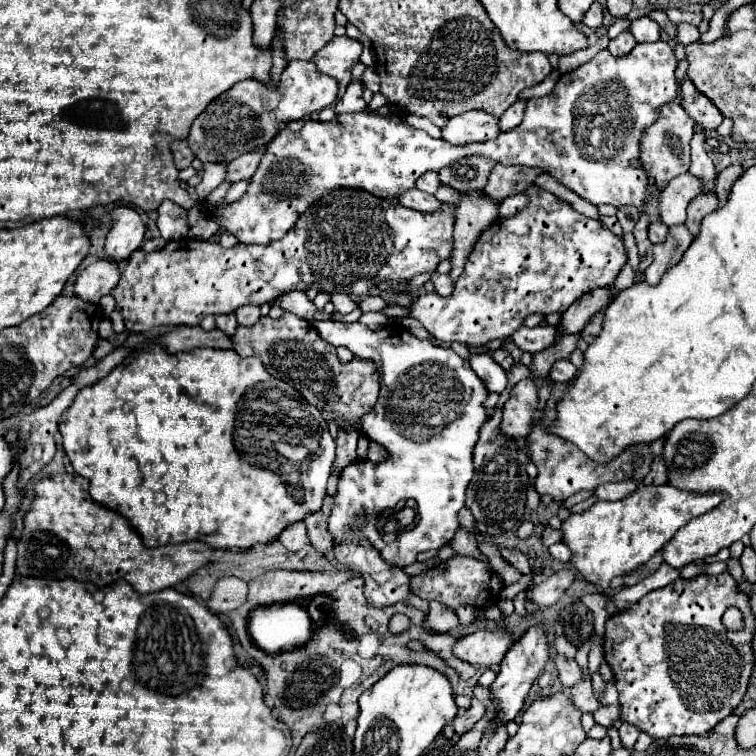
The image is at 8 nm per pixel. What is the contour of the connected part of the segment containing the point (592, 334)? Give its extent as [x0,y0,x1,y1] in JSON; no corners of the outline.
[582,313,604,343]

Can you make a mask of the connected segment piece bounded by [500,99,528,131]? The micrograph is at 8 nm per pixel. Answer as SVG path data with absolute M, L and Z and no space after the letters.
M518 99L516 103L512 103L512 105L502 113L502 117L500 117L500 119L502 119L502 131L510 131L510 129L514 129L516 125L522 123L526 103L528 103L528 99Z

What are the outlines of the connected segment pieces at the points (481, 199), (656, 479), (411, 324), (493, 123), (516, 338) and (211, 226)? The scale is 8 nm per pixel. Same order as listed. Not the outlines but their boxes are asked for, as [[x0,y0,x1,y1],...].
[[436,185,500,283],[644,457,668,485],[402,317,432,341],[442,111,500,145],[510,327,558,353],[188,219,218,239]]

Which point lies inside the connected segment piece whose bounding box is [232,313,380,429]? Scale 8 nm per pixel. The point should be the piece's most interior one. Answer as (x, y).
(291, 350)

